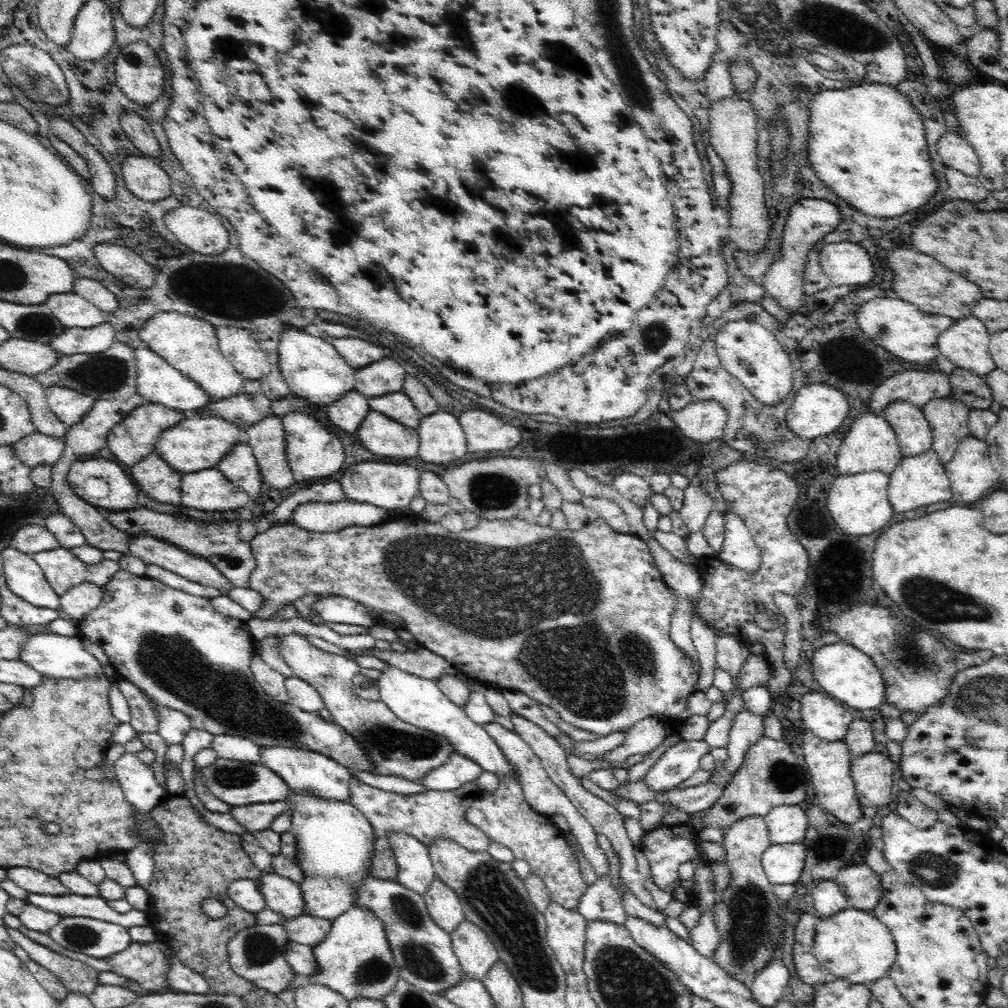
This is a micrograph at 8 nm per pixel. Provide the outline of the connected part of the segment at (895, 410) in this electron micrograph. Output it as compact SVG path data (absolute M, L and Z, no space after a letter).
M898 400L891 402L882 412L896 431L904 457L917 456L933 448L933 434L923 409L911 402Z

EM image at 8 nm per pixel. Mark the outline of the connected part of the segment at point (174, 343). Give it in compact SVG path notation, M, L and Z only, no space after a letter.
M159 312L145 321L139 337L184 376L199 382L204 392L211 396L212 402L224 400L243 390L245 378L219 351L214 326L206 320L188 318L173 312Z

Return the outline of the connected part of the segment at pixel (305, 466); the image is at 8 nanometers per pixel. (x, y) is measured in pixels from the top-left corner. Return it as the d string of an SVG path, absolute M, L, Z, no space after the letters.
M290 412L283 416L283 427L287 434L288 463L295 482L331 476L343 468L344 446L316 419L305 413Z

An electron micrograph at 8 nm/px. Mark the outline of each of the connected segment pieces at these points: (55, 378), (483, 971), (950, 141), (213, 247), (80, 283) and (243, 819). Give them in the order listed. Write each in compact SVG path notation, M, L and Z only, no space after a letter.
M114 341L112 346L100 354L73 354L60 356L59 361L50 369L37 374L35 379L48 386L63 386L76 392L87 394L94 400L128 400L137 393L137 362L135 349L126 342Z
M465 920L451 934L454 955L463 979L483 982L492 966L499 961L497 951L479 926Z
M946 133L937 144L938 154L944 158L947 167L954 168L972 178L980 176L980 159L964 136L958 133Z
M179 206L166 212L164 222L176 238L204 256L220 256L228 248L228 232L220 219L193 206Z
M77 276L74 281L73 292L96 305L104 314L114 314L119 309L119 299L100 281Z
M276 801L234 806L230 808L228 813L238 824L246 829L246 835L251 835L253 832L271 828L272 822L285 810L284 801Z

